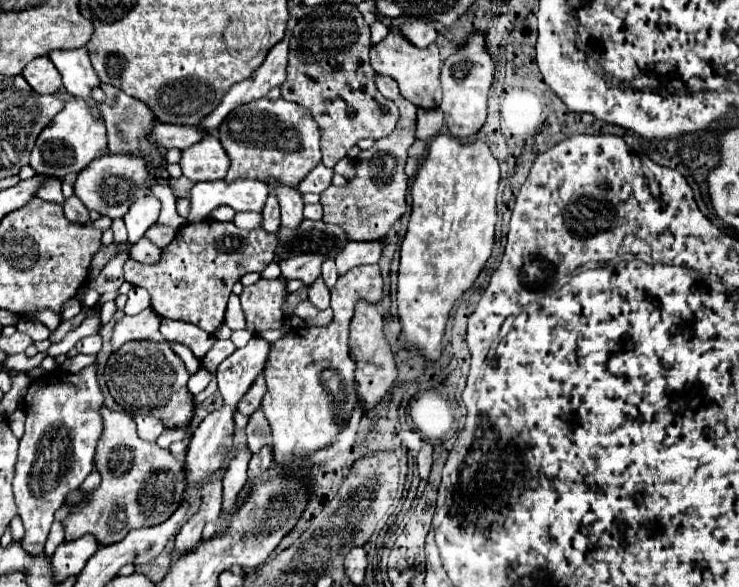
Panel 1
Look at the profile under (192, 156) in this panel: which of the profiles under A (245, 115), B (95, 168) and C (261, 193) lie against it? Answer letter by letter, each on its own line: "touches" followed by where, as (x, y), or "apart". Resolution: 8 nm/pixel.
A: touches (226, 154)
B: apart
C: touches (209, 180)

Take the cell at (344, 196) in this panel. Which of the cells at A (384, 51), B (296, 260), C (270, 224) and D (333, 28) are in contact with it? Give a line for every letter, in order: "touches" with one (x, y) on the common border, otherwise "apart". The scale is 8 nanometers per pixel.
A: touches (398, 88)
B: touches (339, 225)
C: apart
D: touches (392, 102)

